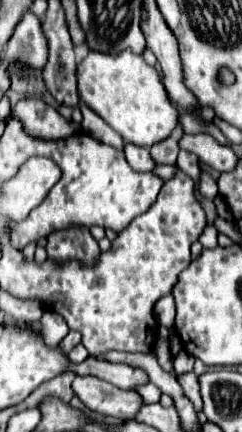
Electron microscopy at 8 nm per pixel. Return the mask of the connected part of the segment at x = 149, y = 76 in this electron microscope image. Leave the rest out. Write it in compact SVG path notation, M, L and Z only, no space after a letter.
M90 50L76 68L80 100L92 108L124 142L136 146L152 146L172 134L178 122L178 110L172 106L160 74L132 50L120 54L104 54Z

